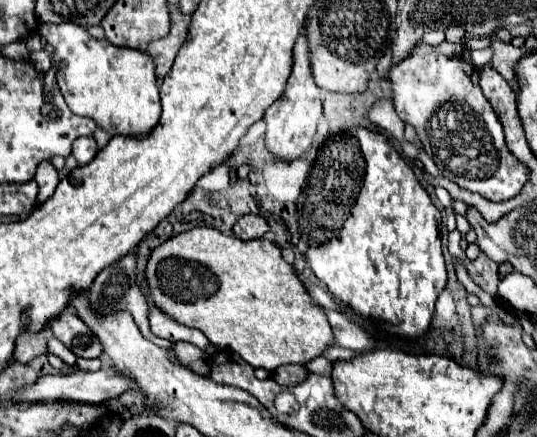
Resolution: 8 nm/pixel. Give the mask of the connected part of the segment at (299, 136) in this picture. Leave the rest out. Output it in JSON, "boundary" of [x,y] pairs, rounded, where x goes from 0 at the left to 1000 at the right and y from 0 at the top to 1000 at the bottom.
{"boundary":[[[561,76],[553,85],[549,98],[549,121],[546,121],[546,153],[542,153],[542,172],[534,181],[534,195],[527,204],[527,217],[493,254],[490,272],[497,281],[497,300],[493,300],[493,336],[523,368],[538,373],[549,364],[568,364],[572,350],[579,346],[579,327],[590,300],[590,277],[601,259],[601,240],[598,240],[598,204],[587,195],[583,172],[579,172],[579,153],[575,153],[575,108],[572,108],[572,89],[568,76]]]}

